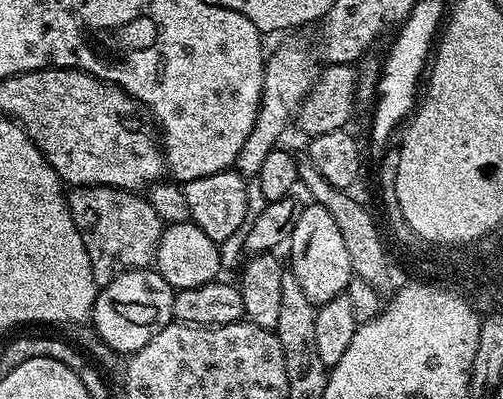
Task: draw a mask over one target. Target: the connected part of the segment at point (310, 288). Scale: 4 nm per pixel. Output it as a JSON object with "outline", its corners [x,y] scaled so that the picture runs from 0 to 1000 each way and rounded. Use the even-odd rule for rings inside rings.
{"outline":[[[630,511],[602,514],[592,531],[592,549],[581,571],[581,591],[573,609],[573,629],[577,627],[577,657],[573,647],[575,684],[588,692],[588,702],[596,702],[596,722],[604,722],[604,742],[612,742],[612,752],[620,752],[626,769],[642,767],[652,752],[660,752],[668,742],[686,737],[688,714],[696,709],[702,689],[698,654],[692,652],[690,624],[684,622],[682,594],[676,574],[668,566],[668,554],[652,526]]]}

